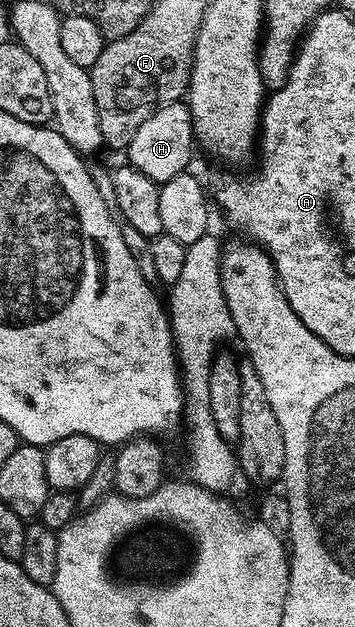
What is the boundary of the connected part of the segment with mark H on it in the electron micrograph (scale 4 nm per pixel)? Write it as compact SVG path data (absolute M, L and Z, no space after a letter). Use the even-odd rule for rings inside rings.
M184 101L169 102L165 106L158 106L155 113L147 116L143 124L139 124L139 132L135 132L127 151L127 162L143 172L143 176L160 184L190 169L189 161L193 158L193 150L195 151L193 117L189 107Z

